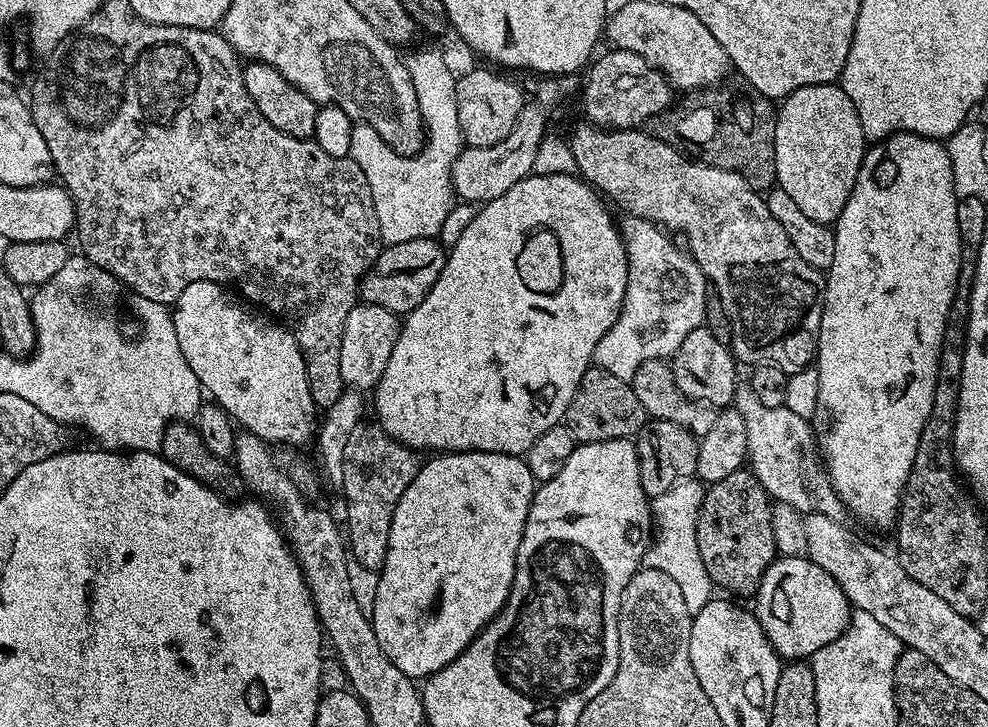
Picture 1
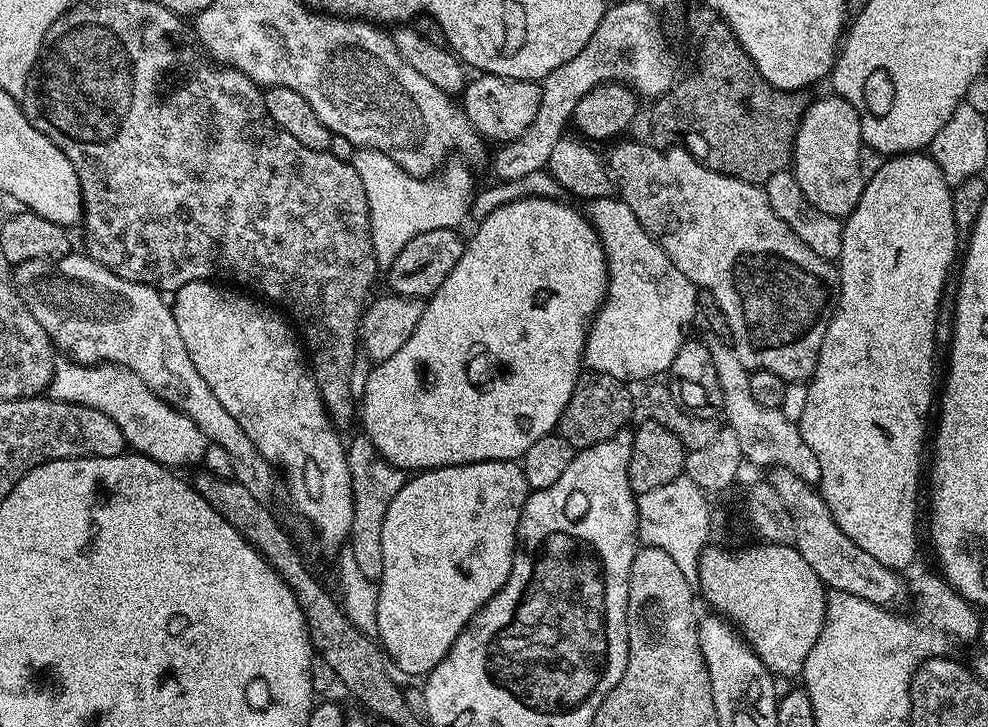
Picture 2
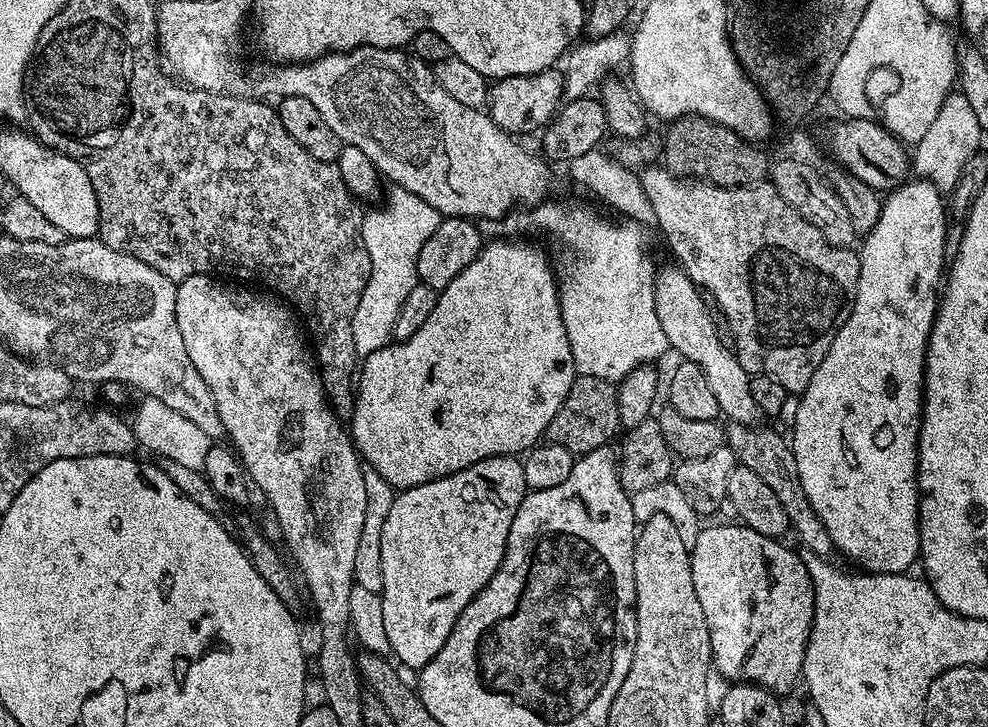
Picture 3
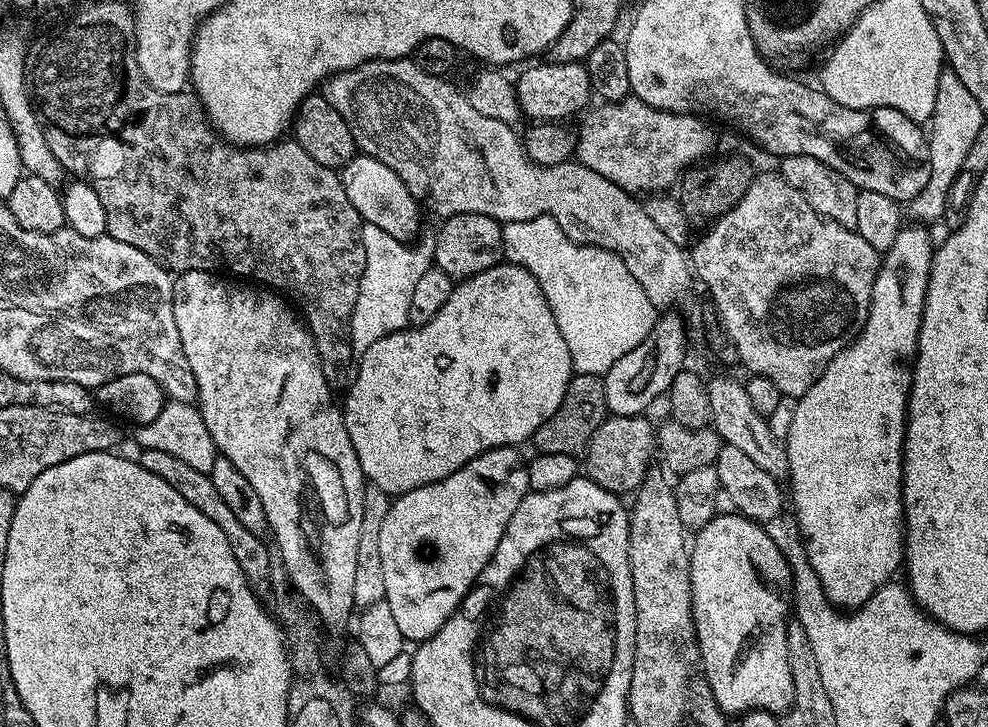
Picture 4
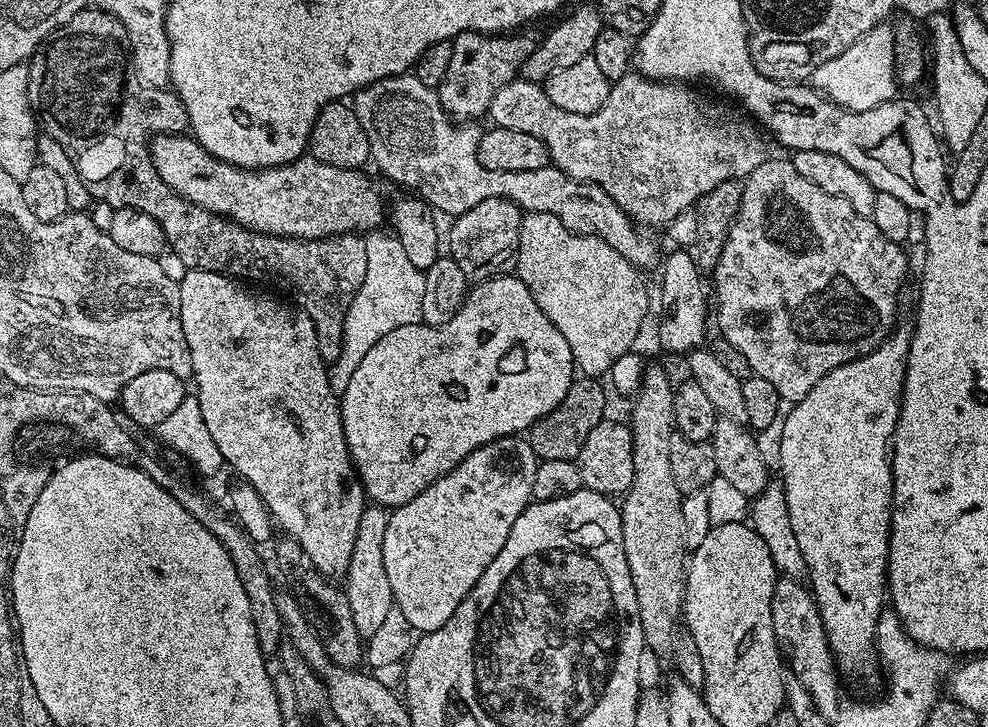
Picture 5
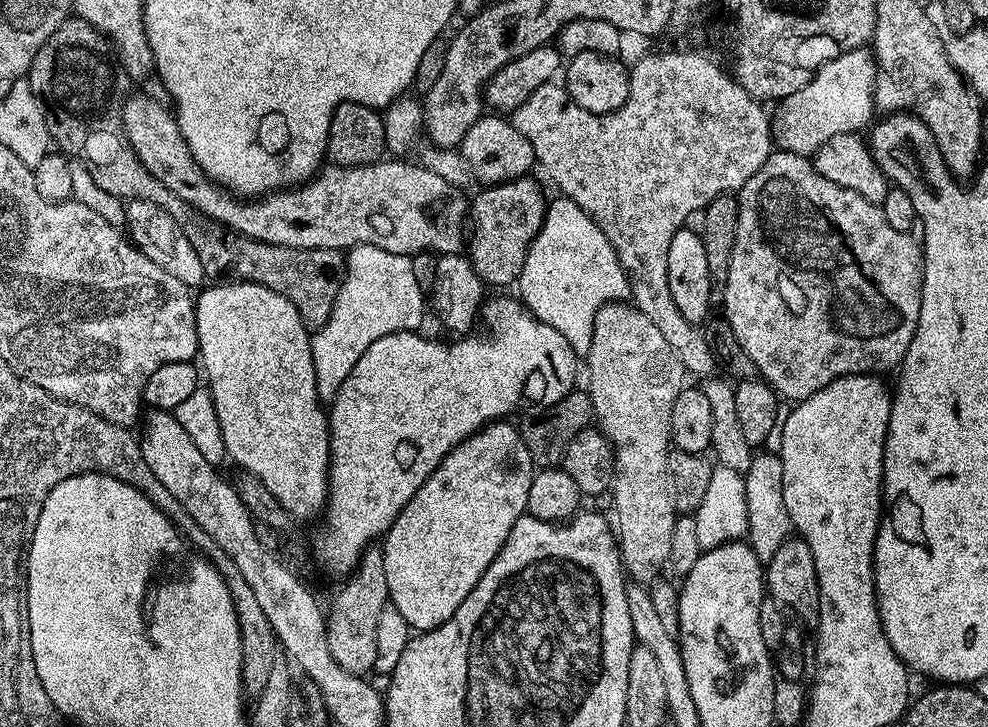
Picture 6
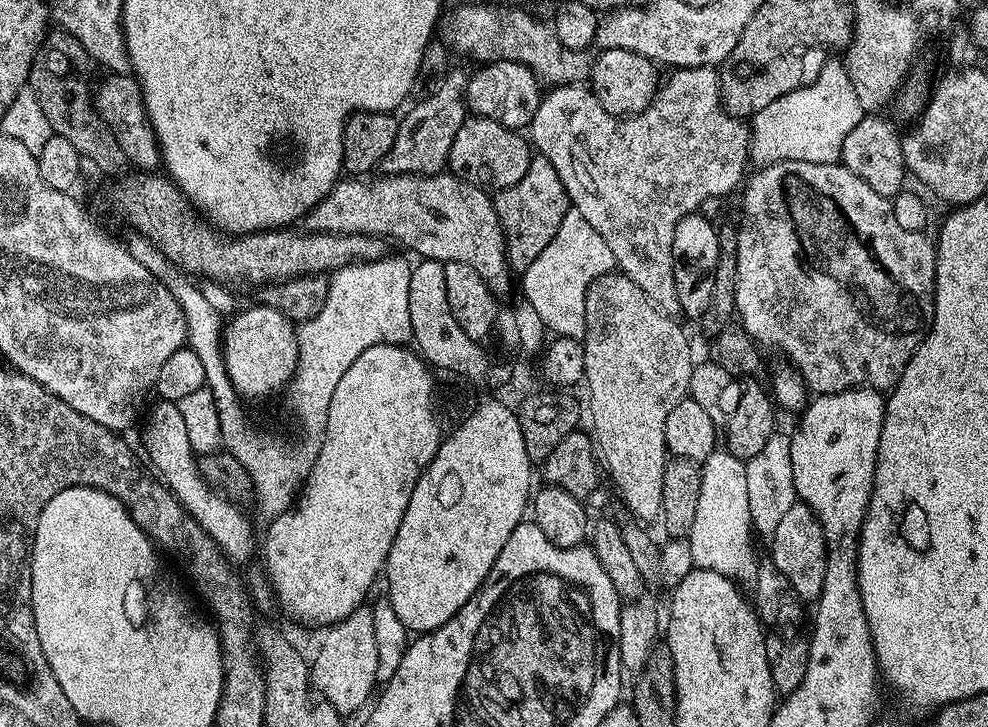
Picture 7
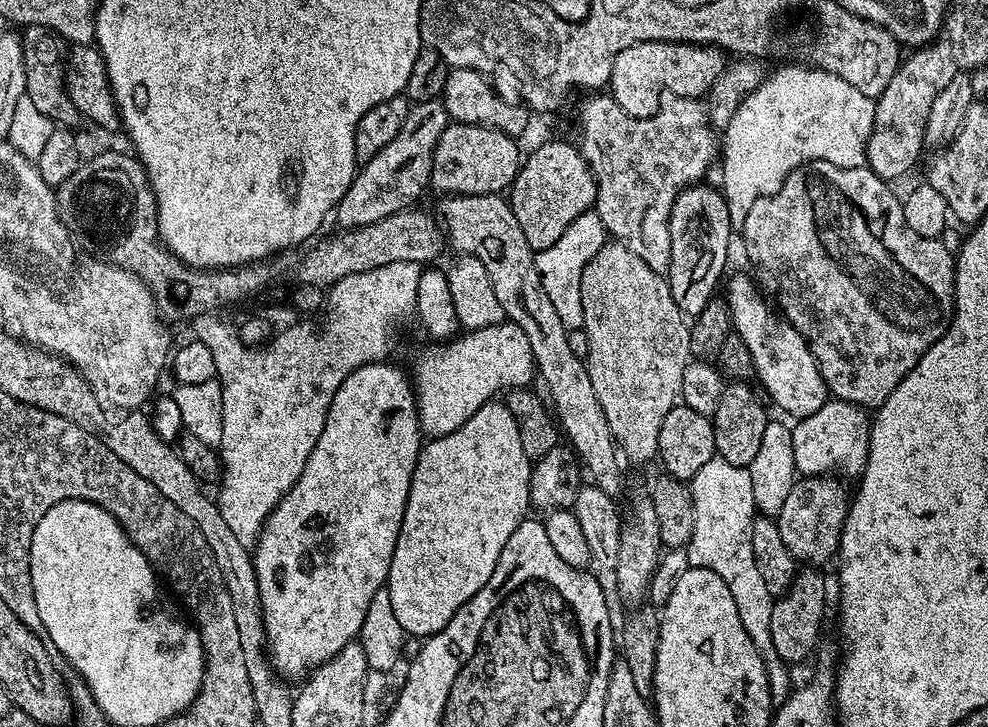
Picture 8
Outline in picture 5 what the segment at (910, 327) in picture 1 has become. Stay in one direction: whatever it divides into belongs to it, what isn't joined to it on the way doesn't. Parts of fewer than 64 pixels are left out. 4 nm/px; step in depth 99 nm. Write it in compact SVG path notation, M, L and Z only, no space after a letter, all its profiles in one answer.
M903 326L897 327L878 345L875 350L865 356L859 356L856 360L846 362L822 382L806 394L806 398L795 401L790 416L786 419L786 426L782 433L781 466L778 471L779 479L784 486L786 494L786 506L790 510L790 526L794 526L794 538L798 538L798 550L802 550L802 558L806 569L807 579L812 579L810 591L813 599L816 600L817 608L822 618L822 626L825 627L825 637L828 645L835 657L841 673L861 672L862 675L868 675L878 666L878 653L876 651L876 631L880 621L880 613L886 608L886 589L888 587L888 543L892 533L892 466L890 463L890 445L892 435L896 433L896 423L900 413L900 399L904 393L904 375L908 365L908 347L912 341L909 329Z

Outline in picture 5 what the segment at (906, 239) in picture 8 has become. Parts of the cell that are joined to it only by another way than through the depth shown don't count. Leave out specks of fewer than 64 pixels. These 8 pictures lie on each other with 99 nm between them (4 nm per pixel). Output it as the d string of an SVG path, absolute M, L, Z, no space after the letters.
M765 158L743 181L743 186L742 206L738 210L736 221L732 223L732 229L728 232L722 258L714 273L714 312L720 317L720 334L725 336L730 346L742 350L742 355L746 357L746 362L750 362L753 373L766 378L766 382L771 382L774 390L778 390L780 399L798 401L806 398L806 394L810 394L810 390L814 390L814 386L822 382L822 378L826 378L830 370L856 360L859 356L870 354L897 327L896 311L900 308L900 287L908 276L909 253L901 245L890 242L890 238L886 238L878 230L878 226L874 226L872 219L858 214L858 210L854 210L854 206L850 206L846 198L826 194L826 190L814 186L810 178L802 178L802 174L794 170L791 159Z

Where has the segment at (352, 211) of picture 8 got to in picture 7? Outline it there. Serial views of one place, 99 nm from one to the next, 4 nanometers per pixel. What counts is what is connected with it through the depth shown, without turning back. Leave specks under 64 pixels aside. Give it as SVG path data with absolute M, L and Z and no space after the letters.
M453 67L434 94L417 99L416 105L402 116L398 126L398 138L390 146L390 154L380 163L379 171L386 176L438 176L448 167L450 146L454 146L454 134L466 119L466 93L469 73Z

